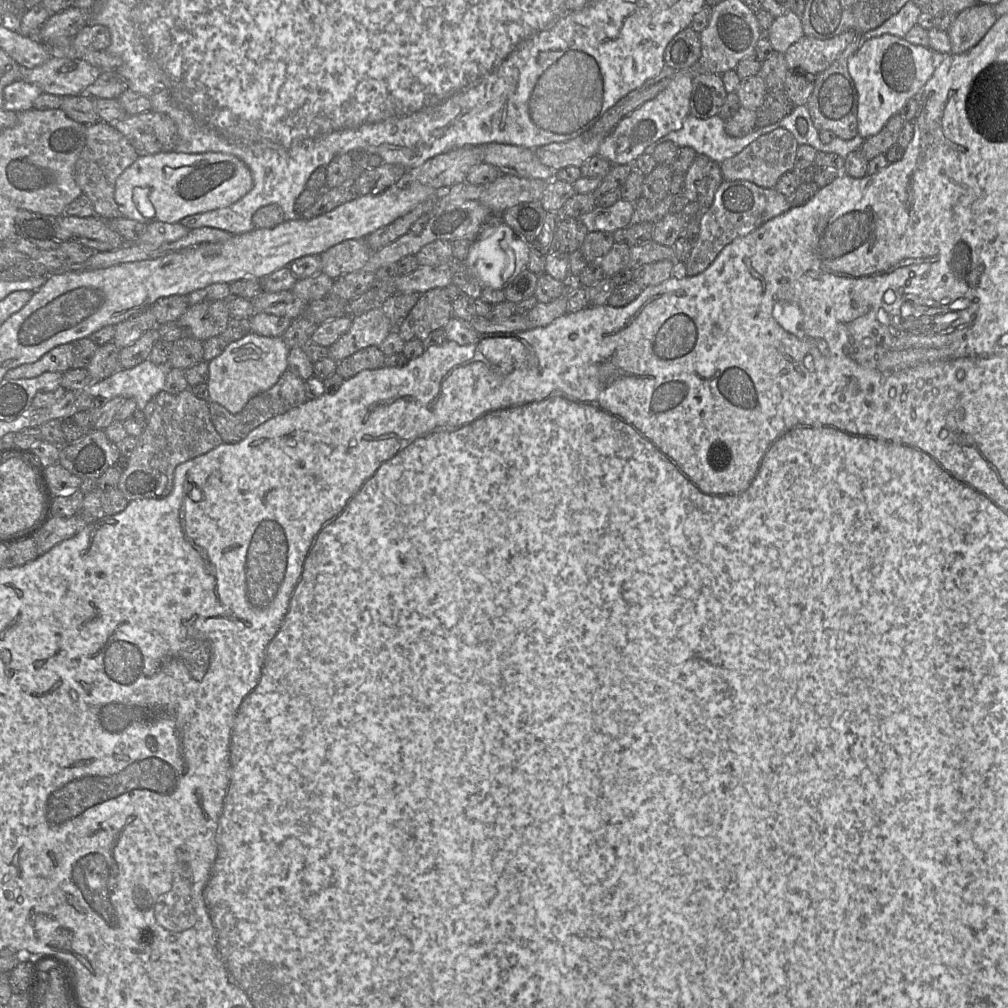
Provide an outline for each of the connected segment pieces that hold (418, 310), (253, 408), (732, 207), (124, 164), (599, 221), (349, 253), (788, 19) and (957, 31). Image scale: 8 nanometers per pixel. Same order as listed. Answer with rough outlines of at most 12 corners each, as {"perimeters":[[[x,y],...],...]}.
{"perimeters":[[[445,288],[421,294],[397,330],[423,340],[452,317]],[[286,370],[239,413],[208,401],[224,443],[307,401],[305,380]],[[724,180],[686,261],[705,271],[728,244],[791,208],[774,187]],[[112,124],[86,126],[75,181],[105,220],[115,182],[138,157]],[[620,199],[578,219],[589,232],[613,233],[631,224],[634,203]],[[365,239],[346,240],[322,254],[333,280],[361,270],[372,251]],[[791,10],[775,17],[767,32],[773,50],[785,53],[803,35]],[[993,5],[959,13],[948,30],[951,54],[977,45],[997,21]]]}

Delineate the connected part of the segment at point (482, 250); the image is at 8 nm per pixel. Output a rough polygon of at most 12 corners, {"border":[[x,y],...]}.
{"border":[[503,223],[464,263],[502,290],[527,268],[530,243]]}

